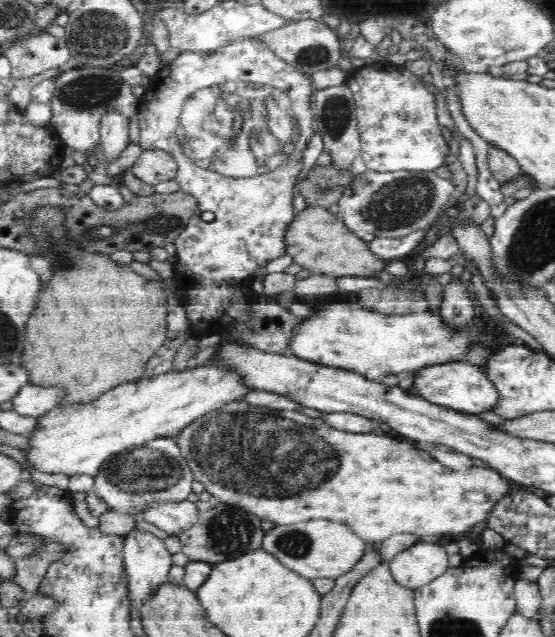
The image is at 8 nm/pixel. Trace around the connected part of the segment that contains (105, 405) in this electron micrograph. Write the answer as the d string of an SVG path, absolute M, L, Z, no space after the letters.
M216 356L199 365L193 362L183 369L172 368L155 375L145 373L136 380L113 386L90 402L65 403L47 415L41 415L41 429L31 436L34 449L30 449L27 459L31 466L46 473L63 473L66 476L87 473L95 477L101 465L111 456L130 450L145 441L159 437L174 438L186 425L204 413L235 400L245 400L253 390L253 386L245 380L245 374L239 372L233 364L229 364L229 361L223 361Z

